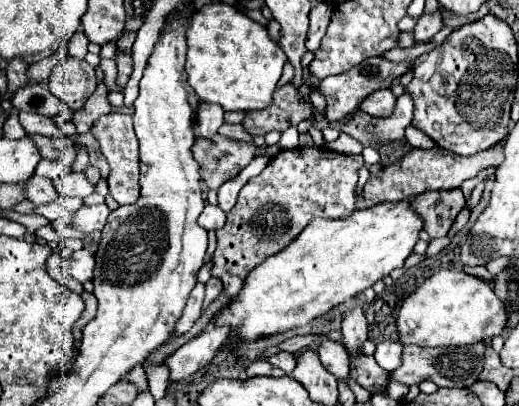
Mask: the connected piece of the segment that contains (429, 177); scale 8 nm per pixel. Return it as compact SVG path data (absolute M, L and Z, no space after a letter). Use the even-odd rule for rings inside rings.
M503 141L499 145L493 145L491 149L485 149L483 153L475 153L471 157L459 157L457 153L447 153L447 149L411 149L401 161L389 165L383 169L381 177L369 177L369 181L363 187L365 199L371 203L383 203L383 201L401 201L411 199L425 191L439 191L439 189L455 189L461 187L463 181L477 177L481 171L499 167L503 163Z

